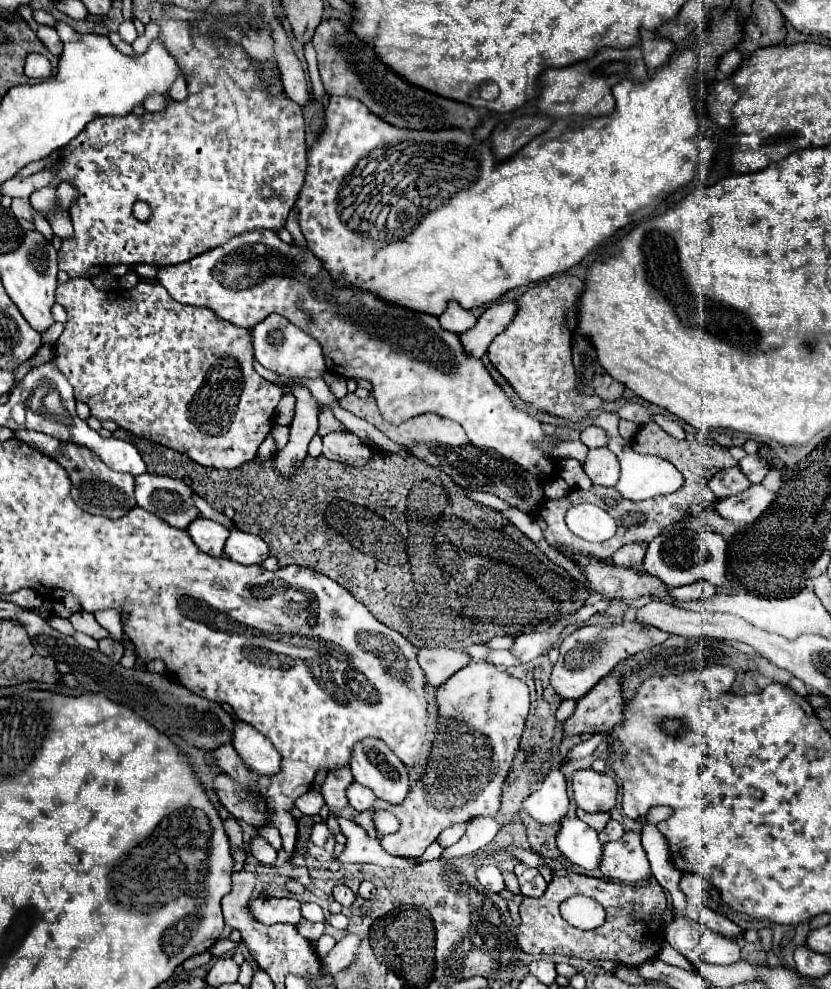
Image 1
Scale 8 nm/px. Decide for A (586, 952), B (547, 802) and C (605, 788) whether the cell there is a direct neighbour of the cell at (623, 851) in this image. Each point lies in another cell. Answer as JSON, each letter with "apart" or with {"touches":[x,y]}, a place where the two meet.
{"A":{"touches":[629,883]},"B":"apart","C":"apart"}

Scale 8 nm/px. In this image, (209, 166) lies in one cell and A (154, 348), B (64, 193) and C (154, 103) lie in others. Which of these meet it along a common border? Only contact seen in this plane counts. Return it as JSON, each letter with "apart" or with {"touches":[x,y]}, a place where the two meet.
{"A":{"touches":[78,276]},"B":{"touches":[77,190]},"C":{"touches":[161,111]}}

